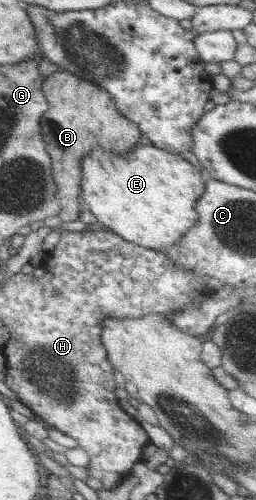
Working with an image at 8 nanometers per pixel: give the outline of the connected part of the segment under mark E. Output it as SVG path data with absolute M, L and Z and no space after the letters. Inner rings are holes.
M137 145L131 152L116 155L113 152L93 150L81 164L82 201L98 223L122 237L128 243L157 252L173 248L198 220L196 203L205 191L203 175L197 167L180 155L168 153L153 145Z

